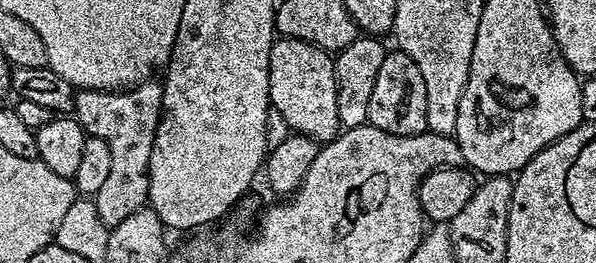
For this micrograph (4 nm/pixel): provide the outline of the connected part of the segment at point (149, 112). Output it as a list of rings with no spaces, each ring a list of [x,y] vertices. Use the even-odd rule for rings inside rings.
[[[146,80],[137,83],[136,87],[130,89],[128,92],[125,90],[82,90],[76,91],[77,99],[73,105],[75,117],[81,123],[82,128],[85,129],[86,135],[91,138],[98,138],[107,144],[107,148],[111,148],[111,173],[107,176],[107,180],[103,183],[103,188],[99,188],[99,192],[95,196],[95,203],[98,208],[99,216],[102,222],[108,228],[118,226],[123,220],[127,220],[127,216],[131,216],[131,212],[142,209],[149,201],[149,165],[151,164],[151,152],[155,144],[155,136],[157,135],[157,125],[161,119],[161,101],[163,100],[163,92],[161,91],[162,83],[157,80]]]

